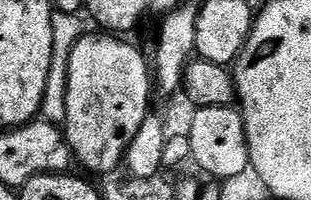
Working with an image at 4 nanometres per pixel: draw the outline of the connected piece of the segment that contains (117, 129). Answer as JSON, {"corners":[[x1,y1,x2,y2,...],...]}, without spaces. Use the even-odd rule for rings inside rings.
{"corners":[[86,33,82,36,79,42,71,51,71,57,68,61,68,73,67,73,67,115,64,122,64,134,66,136,67,143,70,144,70,149,75,160,78,159,87,167,90,171,99,171,100,174,106,175,109,171,114,171,117,167,123,166,126,158,126,151,130,147,130,143,136,137,136,133,140,129,140,125,144,125,150,107,150,91,152,95,152,71,148,66,148,59,141,55,136,48,130,43,125,43,125,38,115,37,110,33,98,33,102,35,91,35]]}

